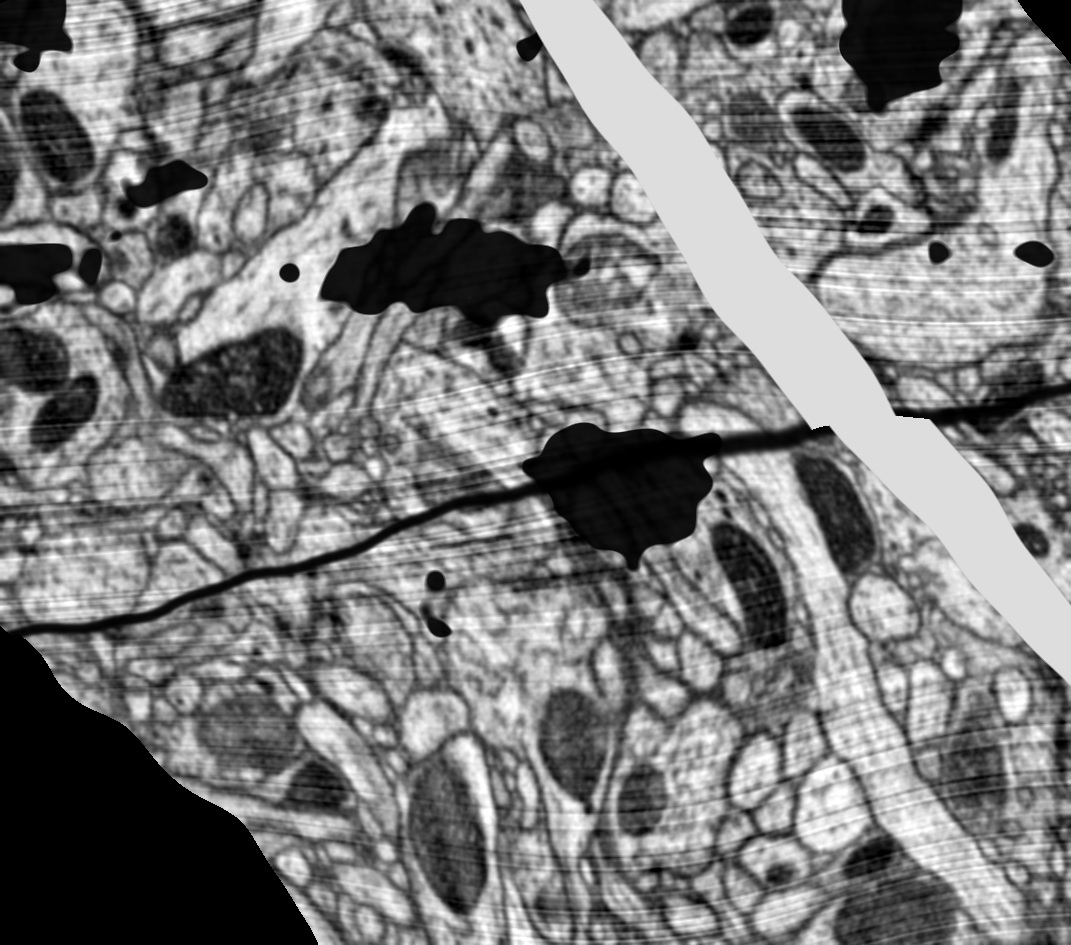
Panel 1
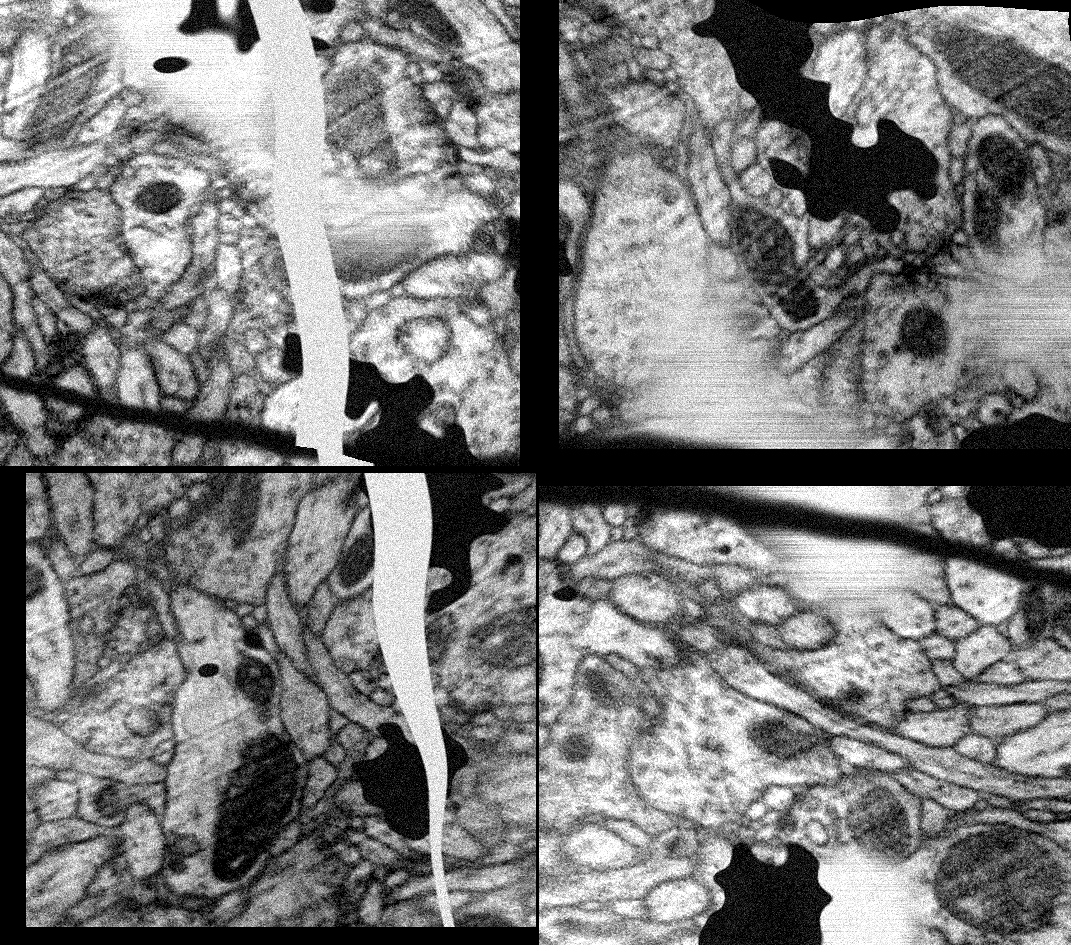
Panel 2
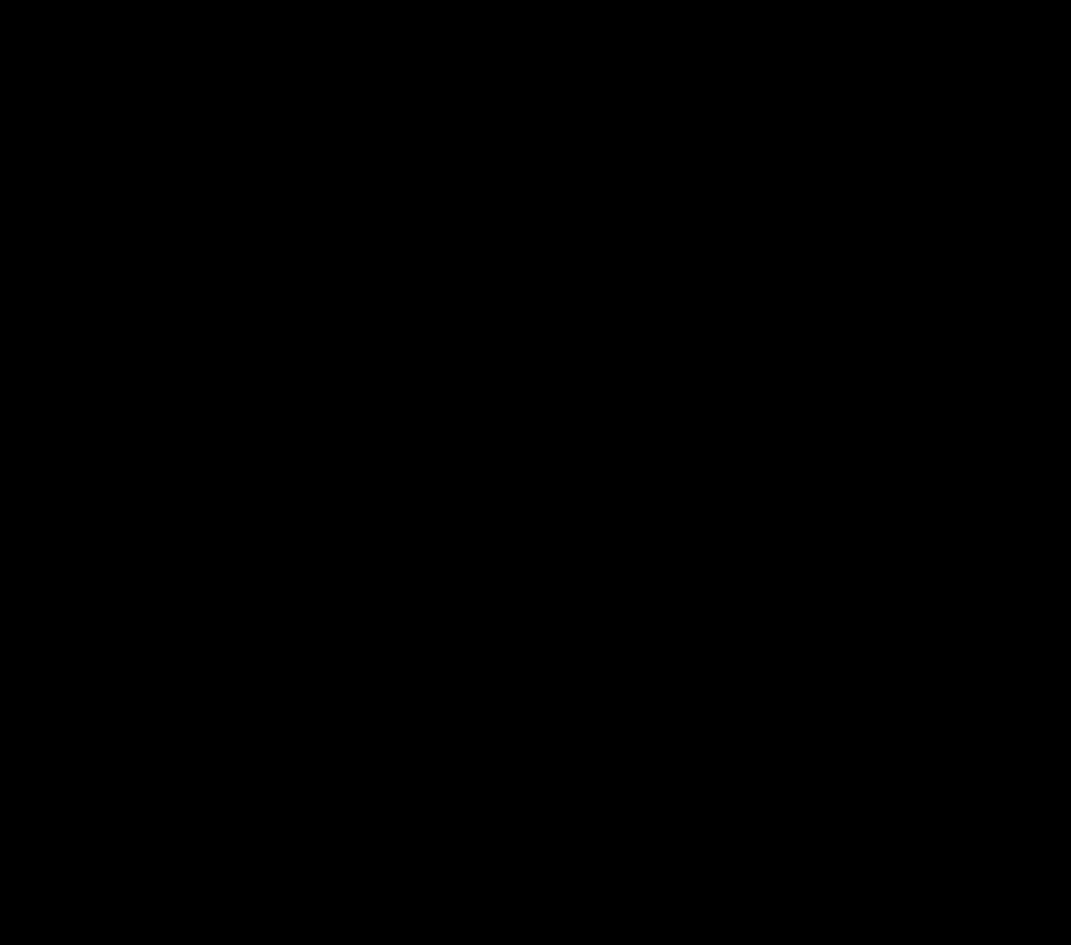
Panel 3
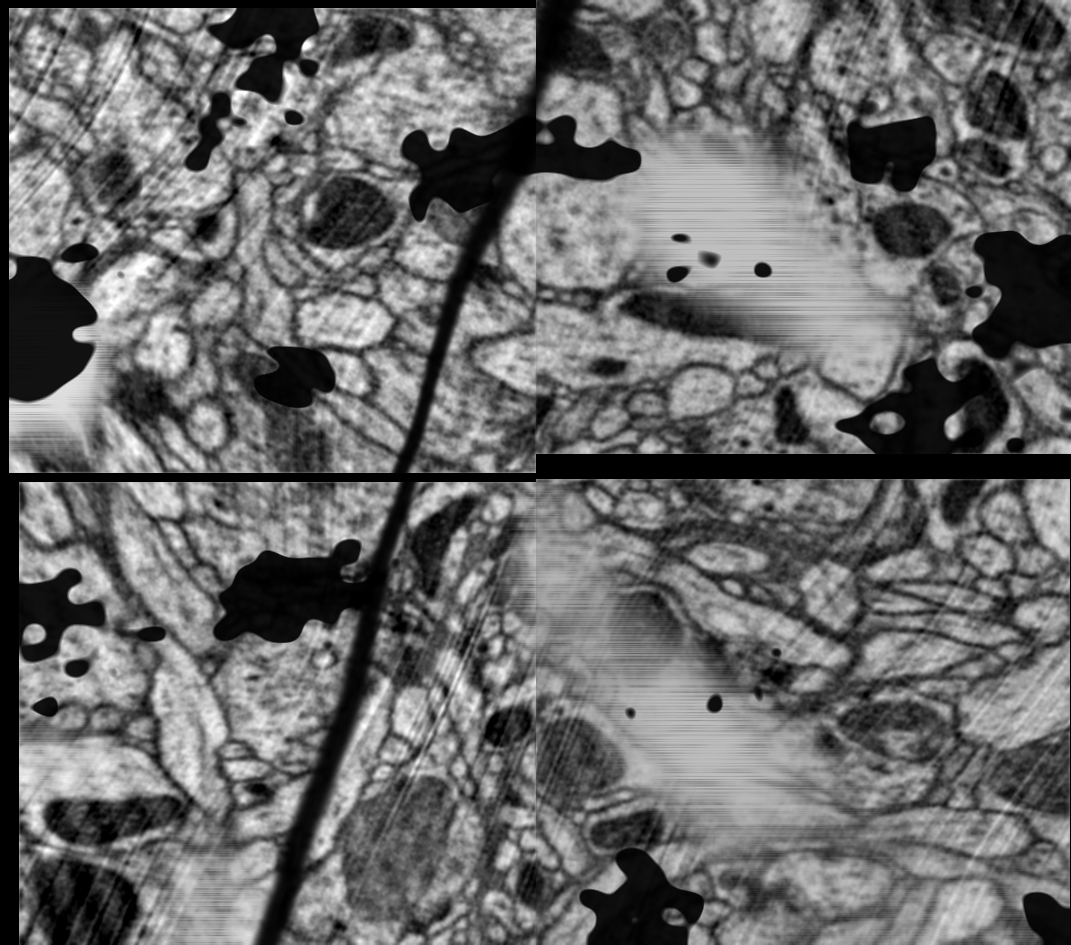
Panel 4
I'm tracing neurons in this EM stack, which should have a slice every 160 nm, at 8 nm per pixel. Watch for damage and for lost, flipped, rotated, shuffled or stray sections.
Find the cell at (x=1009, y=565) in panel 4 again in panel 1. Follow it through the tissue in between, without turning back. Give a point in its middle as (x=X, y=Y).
(x=755, y=778)

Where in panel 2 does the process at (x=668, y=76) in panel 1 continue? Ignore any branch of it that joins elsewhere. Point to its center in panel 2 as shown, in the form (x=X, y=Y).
(x=175, y=374)

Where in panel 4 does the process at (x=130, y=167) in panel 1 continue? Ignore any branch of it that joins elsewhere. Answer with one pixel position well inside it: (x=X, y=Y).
(x=238, y=770)

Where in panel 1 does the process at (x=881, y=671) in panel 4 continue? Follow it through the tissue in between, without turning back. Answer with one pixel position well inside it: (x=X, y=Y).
(x=693, y=920)

